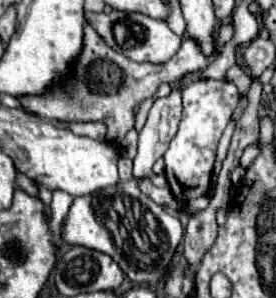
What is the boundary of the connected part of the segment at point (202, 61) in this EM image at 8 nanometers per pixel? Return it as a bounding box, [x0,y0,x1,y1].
[21,24,235,144]

